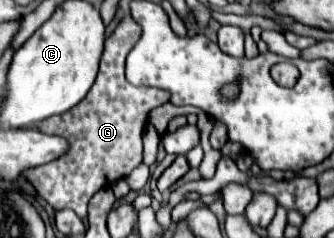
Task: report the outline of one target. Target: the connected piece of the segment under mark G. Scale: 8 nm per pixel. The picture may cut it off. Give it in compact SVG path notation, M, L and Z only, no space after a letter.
M131 16L123 18L115 32L105 40L99 74L89 94L79 102L79 106L73 106L73 110L37 124L37 128L45 130L47 134L63 134L71 144L69 156L65 154L65 158L57 158L45 166L27 170L25 174L39 196L55 210L69 208L75 210L79 218L87 218L87 204L91 196L97 190L129 176L129 172L143 162L141 134L147 124L149 112L155 106L165 104L169 100L169 94L165 94L165 90L161 88L133 86L127 82L125 58L139 36L141 28L137 26L137 22Z

